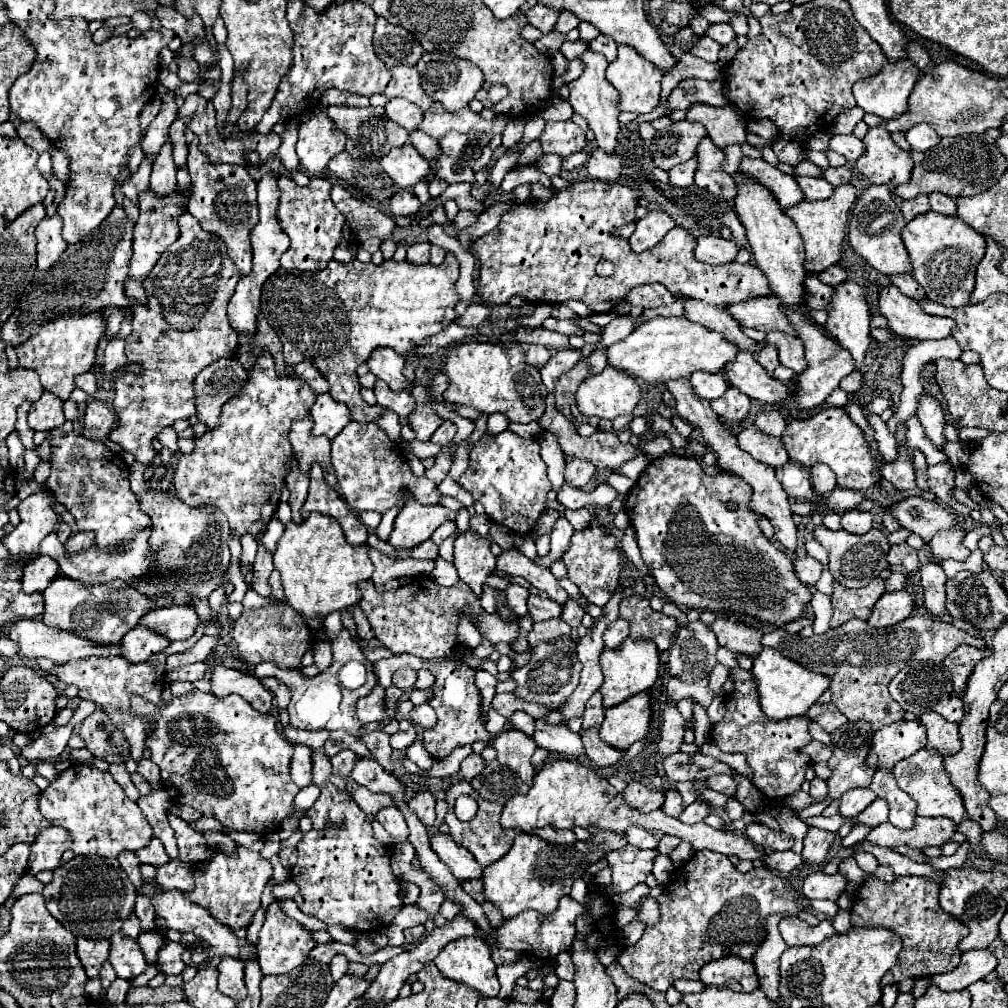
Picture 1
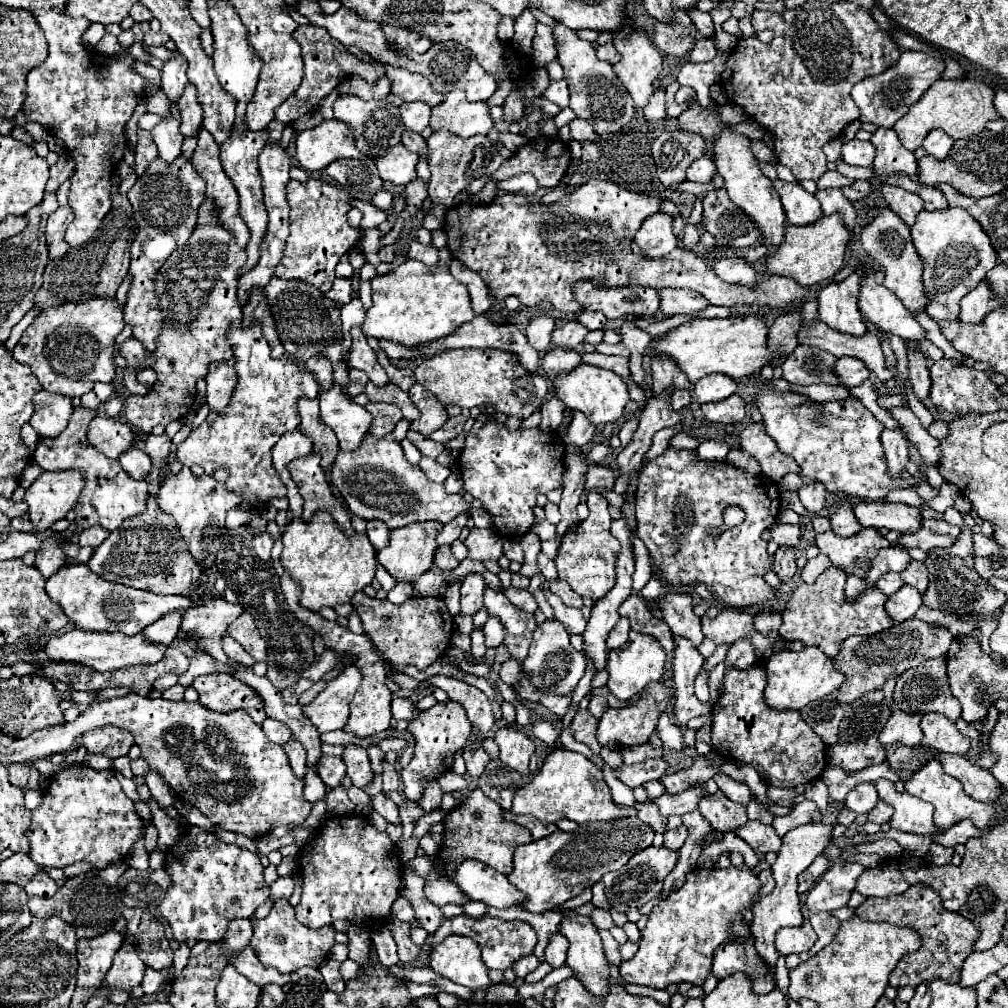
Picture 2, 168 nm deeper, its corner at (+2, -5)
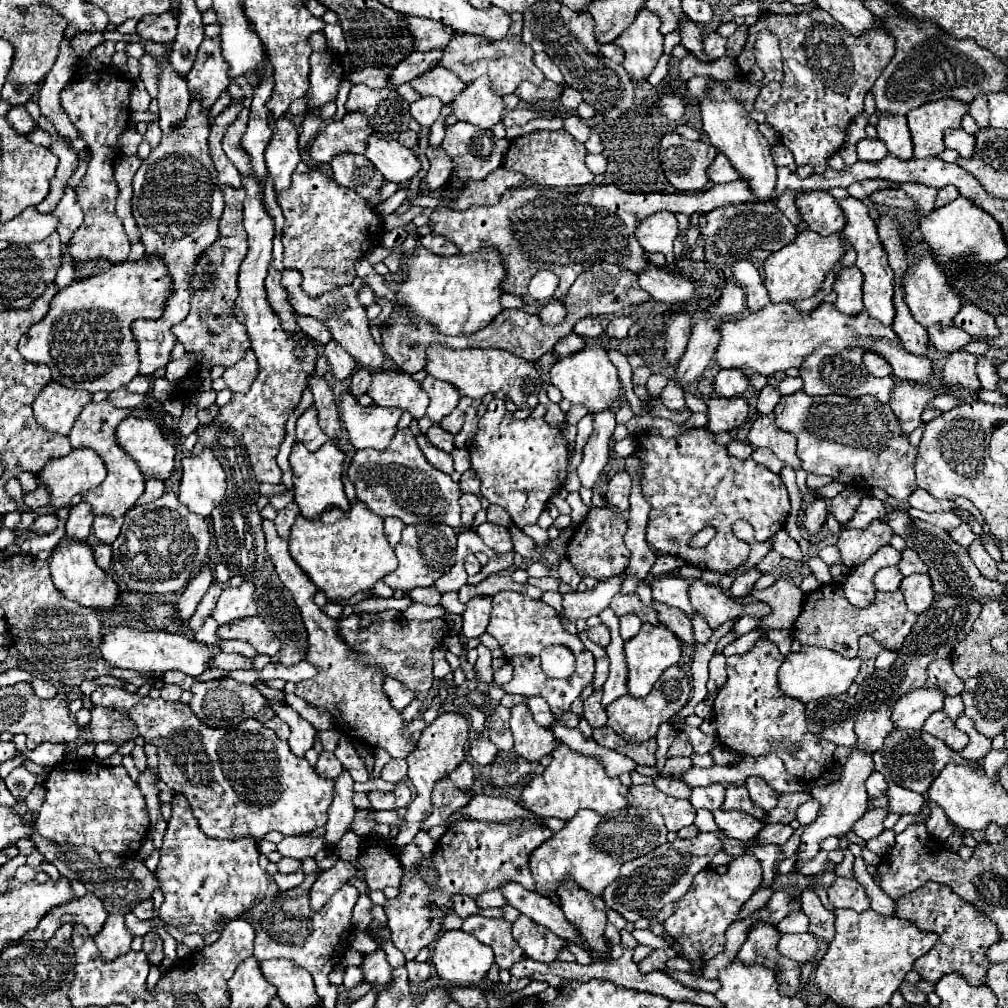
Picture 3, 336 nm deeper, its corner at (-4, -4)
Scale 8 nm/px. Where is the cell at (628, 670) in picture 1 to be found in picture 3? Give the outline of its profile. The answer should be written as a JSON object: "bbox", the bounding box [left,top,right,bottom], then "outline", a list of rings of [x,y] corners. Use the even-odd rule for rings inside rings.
{"bbox":[624,624,680,698],"outline":[[[642,624],[640,632],[624,642],[624,652],[626,652],[626,664],[628,664],[628,694],[634,698],[644,698],[652,690],[654,682],[662,676],[662,672],[670,666],[674,666],[680,660],[680,642],[676,642],[676,636],[670,630],[664,630],[664,626],[656,624]]]}

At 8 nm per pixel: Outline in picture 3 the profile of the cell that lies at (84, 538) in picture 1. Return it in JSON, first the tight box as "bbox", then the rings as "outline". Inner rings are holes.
{"bbox":[92,516,124,544],"outline":[[[96,516],[94,524],[92,524],[92,532],[100,542],[112,544],[120,534],[122,522],[124,522],[122,518],[100,518],[100,516]]]}

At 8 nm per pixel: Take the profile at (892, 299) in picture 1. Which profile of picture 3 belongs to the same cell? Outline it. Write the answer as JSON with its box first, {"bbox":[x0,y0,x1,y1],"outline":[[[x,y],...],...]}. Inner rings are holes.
{"bbox":[838,196,896,326],"outline":[[[852,196],[840,198],[838,200],[844,218],[846,218],[846,226],[844,226],[844,236],[846,240],[854,246],[854,250],[858,252],[858,260],[856,266],[862,270],[864,274],[864,308],[872,318],[878,318],[884,326],[892,326],[894,324],[894,316],[896,316],[896,308],[894,308],[894,272],[888,264],[888,256],[886,250],[882,248],[882,242],[876,234],[876,224],[872,222],[872,218],[868,216],[866,206],[862,204],[862,200],[856,200]]]}

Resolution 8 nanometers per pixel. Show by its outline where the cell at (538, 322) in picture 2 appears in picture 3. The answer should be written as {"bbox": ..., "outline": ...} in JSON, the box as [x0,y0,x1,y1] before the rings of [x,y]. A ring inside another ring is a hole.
{"bbox":[538,300,566,326],"outline":[[[552,300],[546,306],[542,306],[542,310],[540,310],[538,316],[540,316],[542,324],[552,324],[552,326],[554,324],[562,324],[564,318],[566,318],[566,308],[564,308],[562,302]]]}

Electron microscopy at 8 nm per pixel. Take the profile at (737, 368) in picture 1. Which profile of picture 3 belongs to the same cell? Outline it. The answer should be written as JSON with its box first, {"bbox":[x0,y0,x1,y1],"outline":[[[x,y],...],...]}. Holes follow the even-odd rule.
{"bbox":[776,390,916,502],"outline":[[[798,390],[792,396],[782,398],[776,408],[776,426],[794,434],[798,440],[798,458],[802,460],[802,468],[812,474],[824,474],[840,484],[850,486],[870,486],[882,488],[888,498],[896,498],[904,502],[916,490],[916,476],[914,476],[914,462],[916,462],[916,448],[900,434],[900,426],[896,426],[894,414],[890,406],[880,406],[880,402],[872,396],[864,398],[846,398],[838,394],[828,396],[808,396]]]}

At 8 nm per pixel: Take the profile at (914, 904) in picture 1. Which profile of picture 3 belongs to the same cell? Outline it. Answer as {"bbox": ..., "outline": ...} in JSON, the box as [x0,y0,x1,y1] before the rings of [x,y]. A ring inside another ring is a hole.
{"bbox":[894,882,1000,986],"outline":[[[926,882],[912,894],[900,896],[894,902],[896,902],[894,906],[896,918],[910,920],[920,930],[938,934],[938,942],[934,944],[934,948],[914,962],[914,970],[922,976],[922,980],[936,984],[944,974],[956,972],[972,986],[986,984],[986,970],[988,970],[986,950],[990,944],[1000,940],[998,928],[992,920],[976,912],[970,904],[958,898],[948,886],[938,882]]]}

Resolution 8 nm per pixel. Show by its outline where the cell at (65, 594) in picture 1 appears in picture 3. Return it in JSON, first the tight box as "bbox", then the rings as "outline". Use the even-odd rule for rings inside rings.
{"bbox":[48,542,120,612],"outline":[[[60,542],[54,550],[52,556],[48,558],[50,564],[50,574],[54,580],[54,586],[70,600],[94,608],[94,610],[106,610],[112,612],[120,606],[120,588],[114,582],[114,578],[104,572],[102,568],[96,566],[92,550],[86,542]]]}

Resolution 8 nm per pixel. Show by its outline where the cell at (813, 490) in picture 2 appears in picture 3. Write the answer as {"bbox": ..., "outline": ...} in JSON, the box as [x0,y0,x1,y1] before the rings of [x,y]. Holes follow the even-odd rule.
{"bbox":[804,498,828,534],"outline":[[[816,498],[804,512],[804,526],[808,530],[808,534],[816,534],[820,530],[820,526],[826,522],[828,516],[828,506],[824,502],[824,498]]]}

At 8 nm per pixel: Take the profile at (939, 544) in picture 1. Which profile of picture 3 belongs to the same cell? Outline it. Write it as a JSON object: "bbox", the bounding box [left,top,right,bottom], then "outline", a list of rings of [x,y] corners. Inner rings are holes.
{"bbox":[908,508,962,530],"outline":[[[910,508],[908,512],[910,512],[910,516],[920,518],[924,522],[930,522],[932,526],[942,528],[942,530],[954,530],[954,528],[958,528],[962,524],[962,520],[956,514],[952,514],[952,512],[932,512],[932,514],[928,514],[928,512],[914,510],[914,508]]]}

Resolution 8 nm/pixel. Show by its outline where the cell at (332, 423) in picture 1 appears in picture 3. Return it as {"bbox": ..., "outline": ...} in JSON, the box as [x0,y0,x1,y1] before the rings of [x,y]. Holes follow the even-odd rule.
{"bbox":[338,390,400,450],"outline":[[[344,390],[338,398],[338,414],[356,450],[372,448],[384,450],[396,434],[400,420],[400,408],[360,406],[350,390]]]}

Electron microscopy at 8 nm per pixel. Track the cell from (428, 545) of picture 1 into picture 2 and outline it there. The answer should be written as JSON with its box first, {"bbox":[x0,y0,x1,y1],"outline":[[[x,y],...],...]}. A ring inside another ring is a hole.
{"bbox":[436,545,460,571],"outline":[[[450,545],[438,547],[438,551],[436,551],[436,567],[438,567],[438,569],[442,569],[442,571],[452,571],[452,569],[456,569],[458,565],[460,565],[460,561],[452,557]]]}

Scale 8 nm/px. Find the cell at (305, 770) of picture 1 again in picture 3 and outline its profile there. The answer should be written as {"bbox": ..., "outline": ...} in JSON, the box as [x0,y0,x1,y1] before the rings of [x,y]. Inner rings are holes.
{"bbox":[272,706,316,758],"outline":[[[272,706],[272,710],[276,712],[276,716],[280,716],[292,730],[290,738],[288,738],[288,744],[290,744],[290,750],[298,756],[298,758],[304,758],[304,752],[308,752],[312,748],[312,742],[314,742],[314,736],[316,736],[316,730],[310,722],[306,722],[296,710],[292,710],[290,706]]]}

